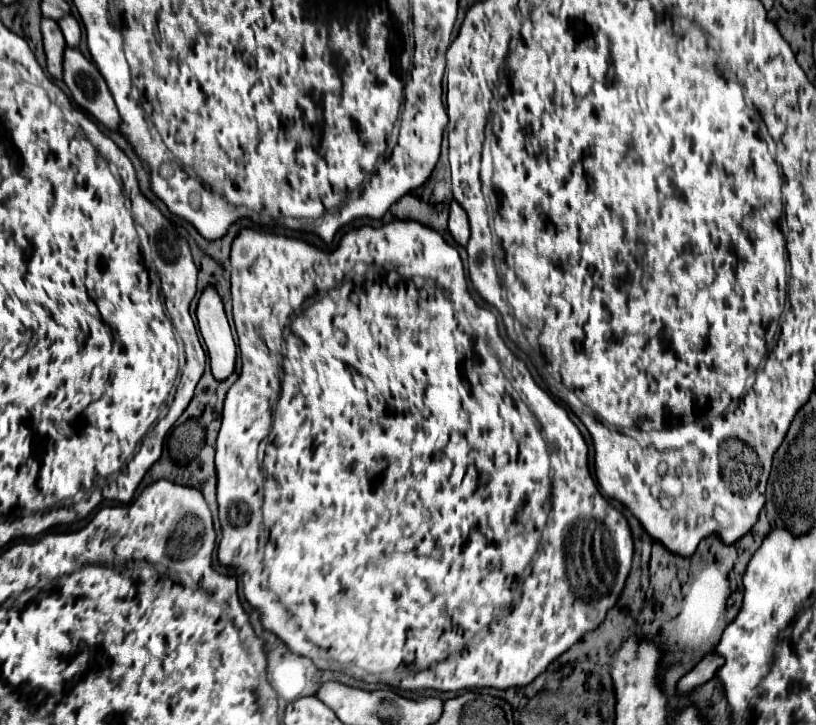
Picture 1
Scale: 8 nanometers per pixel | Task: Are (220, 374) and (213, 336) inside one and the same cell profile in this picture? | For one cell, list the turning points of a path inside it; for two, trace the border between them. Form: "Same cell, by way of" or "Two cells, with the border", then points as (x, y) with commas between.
Same cell, by way of (221, 355)

